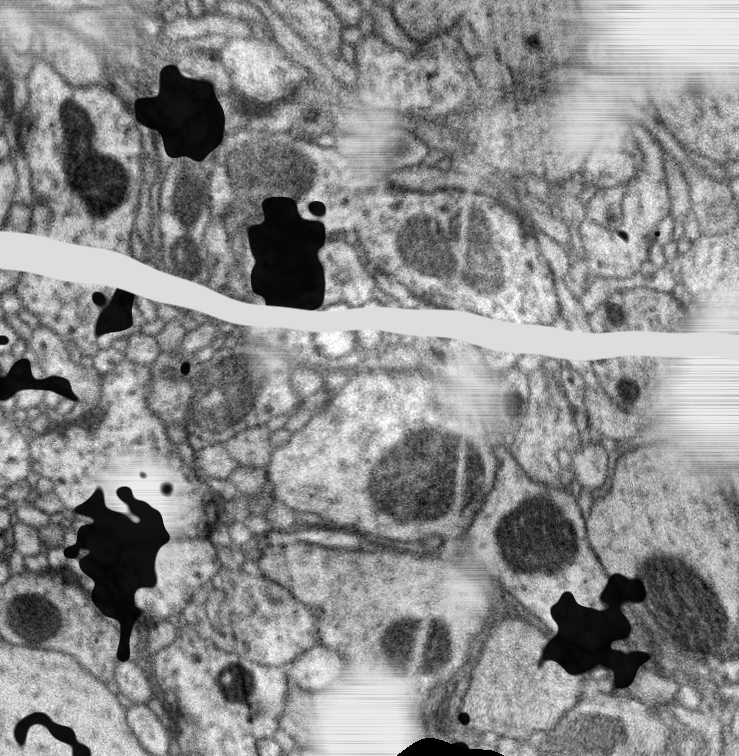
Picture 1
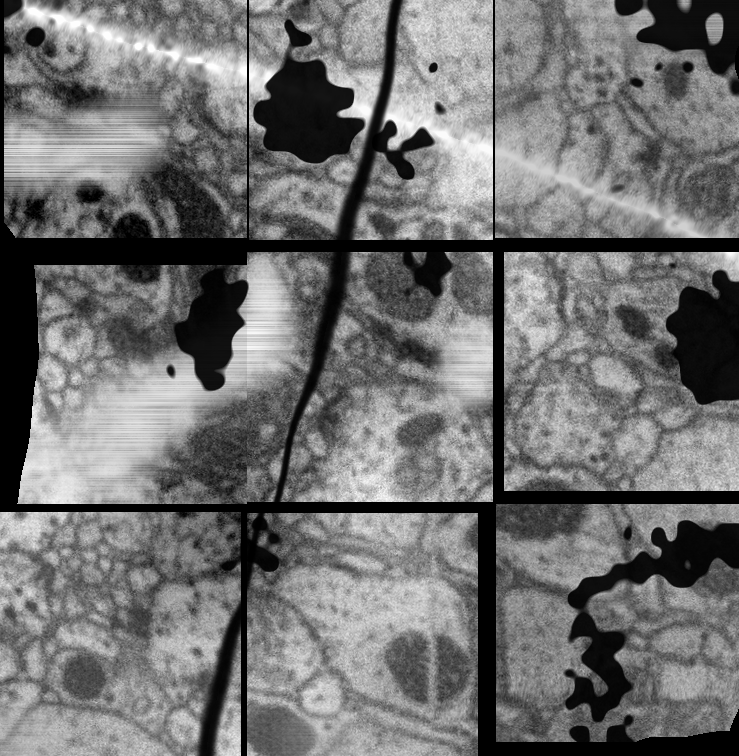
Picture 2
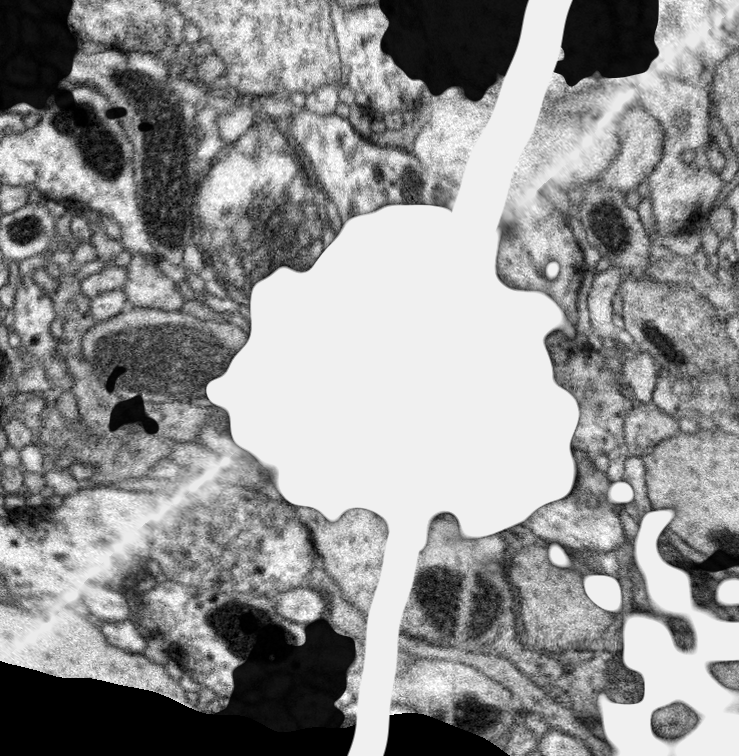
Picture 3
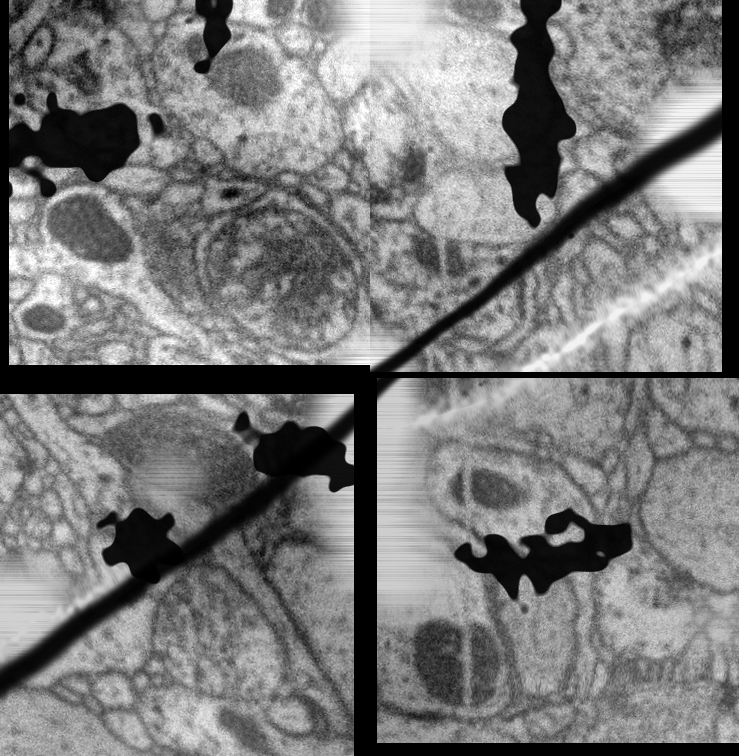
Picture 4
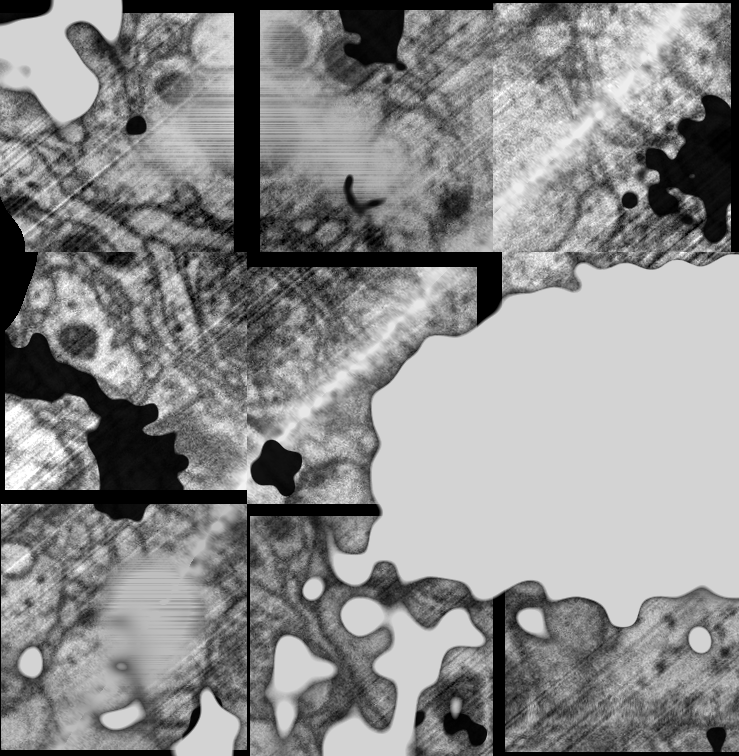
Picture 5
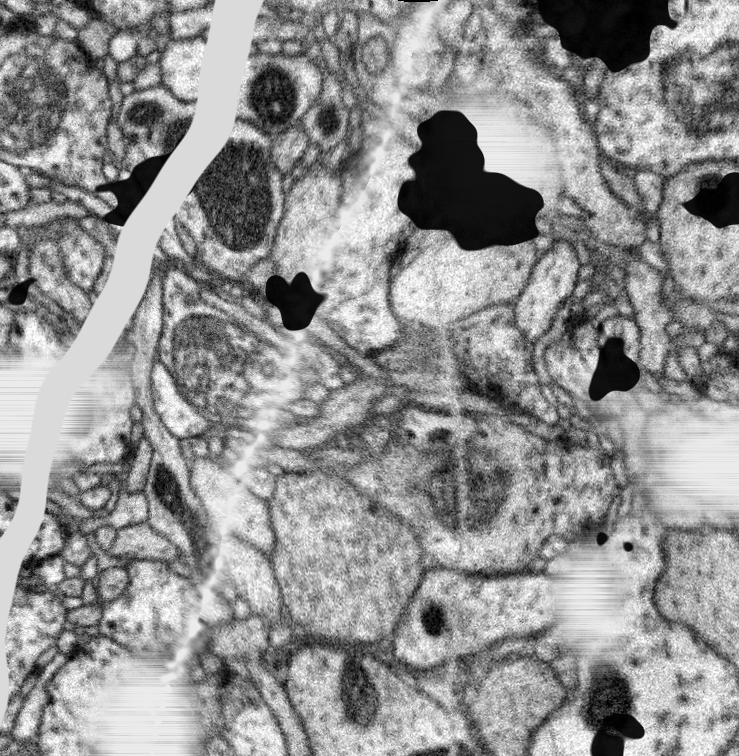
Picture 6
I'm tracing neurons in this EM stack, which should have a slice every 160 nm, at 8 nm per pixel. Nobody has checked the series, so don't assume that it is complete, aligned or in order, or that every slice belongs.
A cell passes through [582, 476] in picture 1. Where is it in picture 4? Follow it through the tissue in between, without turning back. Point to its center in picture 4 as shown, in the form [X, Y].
[666, 439]

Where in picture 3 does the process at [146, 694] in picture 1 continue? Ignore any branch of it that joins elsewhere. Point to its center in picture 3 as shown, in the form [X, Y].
[107, 605]

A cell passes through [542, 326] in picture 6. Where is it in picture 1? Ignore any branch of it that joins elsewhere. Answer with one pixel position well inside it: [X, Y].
[617, 158]

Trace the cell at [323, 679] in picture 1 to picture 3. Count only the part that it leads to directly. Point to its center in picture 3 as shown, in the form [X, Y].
[304, 605]

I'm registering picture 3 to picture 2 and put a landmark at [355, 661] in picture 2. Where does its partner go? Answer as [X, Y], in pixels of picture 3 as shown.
[359, 571]

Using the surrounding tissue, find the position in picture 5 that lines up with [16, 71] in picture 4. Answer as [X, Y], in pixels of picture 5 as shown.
[6, 103]

